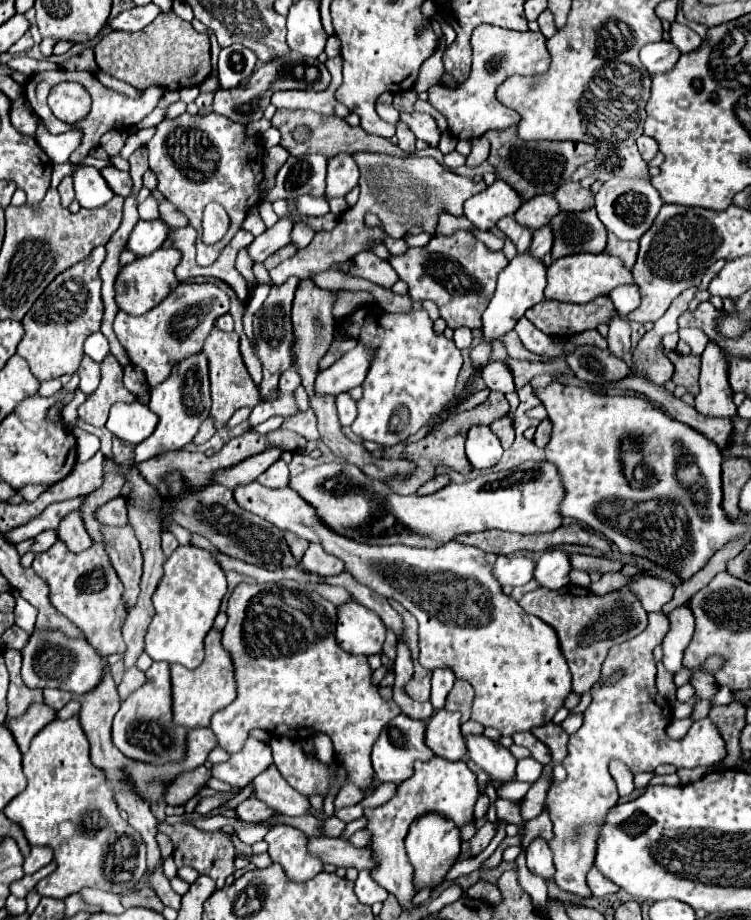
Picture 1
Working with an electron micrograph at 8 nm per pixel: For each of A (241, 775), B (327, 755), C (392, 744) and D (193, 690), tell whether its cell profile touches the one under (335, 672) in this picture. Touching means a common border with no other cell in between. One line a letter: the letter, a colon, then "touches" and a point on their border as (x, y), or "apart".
A: touches (241, 747)
B: touches (331, 741)
C: touches (375, 742)
D: touches (233, 675)

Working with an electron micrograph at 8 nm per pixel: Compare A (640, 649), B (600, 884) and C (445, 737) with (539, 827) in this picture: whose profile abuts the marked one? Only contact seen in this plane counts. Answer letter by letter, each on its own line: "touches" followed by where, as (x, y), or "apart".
A: touches (551, 823)
B: apart
C: apart

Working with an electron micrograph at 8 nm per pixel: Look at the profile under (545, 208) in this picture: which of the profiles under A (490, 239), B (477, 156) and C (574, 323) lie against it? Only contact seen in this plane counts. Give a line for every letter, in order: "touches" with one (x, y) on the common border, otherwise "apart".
A: apart
B: apart
C: apart

